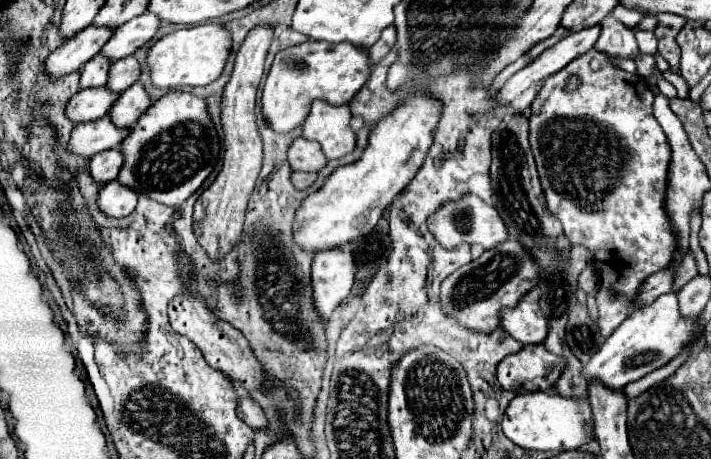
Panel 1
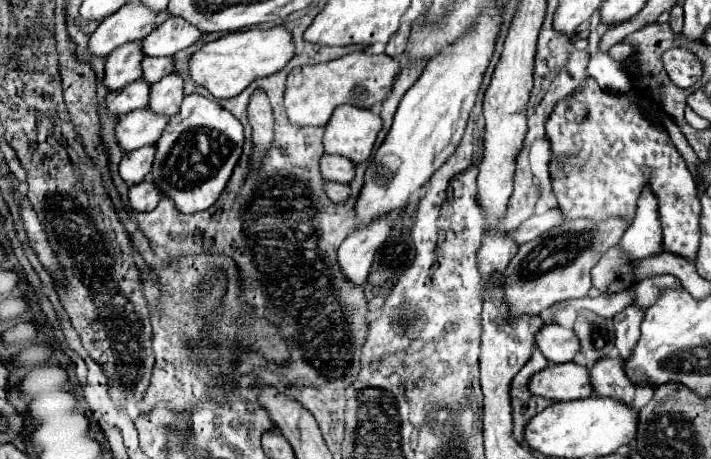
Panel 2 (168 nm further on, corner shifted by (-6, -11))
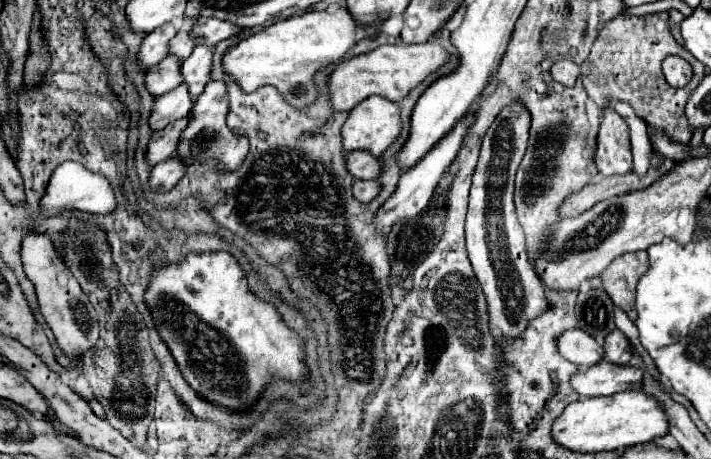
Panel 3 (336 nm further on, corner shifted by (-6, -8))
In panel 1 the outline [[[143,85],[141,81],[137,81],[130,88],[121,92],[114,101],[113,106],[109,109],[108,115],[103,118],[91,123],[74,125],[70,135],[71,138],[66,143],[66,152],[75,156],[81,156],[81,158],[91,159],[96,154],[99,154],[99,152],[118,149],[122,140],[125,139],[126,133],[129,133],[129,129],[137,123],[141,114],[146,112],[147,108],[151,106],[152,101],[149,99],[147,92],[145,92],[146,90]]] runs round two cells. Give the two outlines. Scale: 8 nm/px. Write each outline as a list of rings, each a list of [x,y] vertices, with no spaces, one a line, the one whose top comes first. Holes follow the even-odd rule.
[[[141,81],[134,82],[118,95],[109,109],[108,118],[114,127],[131,129],[141,114],[147,111],[152,101],[149,99]]]
[[[108,115],[95,122],[76,124],[66,143],[66,152],[91,159],[99,152],[118,149],[126,133],[129,133],[129,129],[114,127]]]

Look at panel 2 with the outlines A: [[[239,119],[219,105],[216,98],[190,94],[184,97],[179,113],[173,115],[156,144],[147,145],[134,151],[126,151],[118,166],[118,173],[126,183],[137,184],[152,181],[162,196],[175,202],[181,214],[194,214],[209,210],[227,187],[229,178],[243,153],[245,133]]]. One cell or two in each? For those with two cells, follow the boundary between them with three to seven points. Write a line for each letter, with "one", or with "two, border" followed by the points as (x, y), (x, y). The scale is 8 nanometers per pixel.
A: two, border (156, 144), (154, 158), (146, 179)

